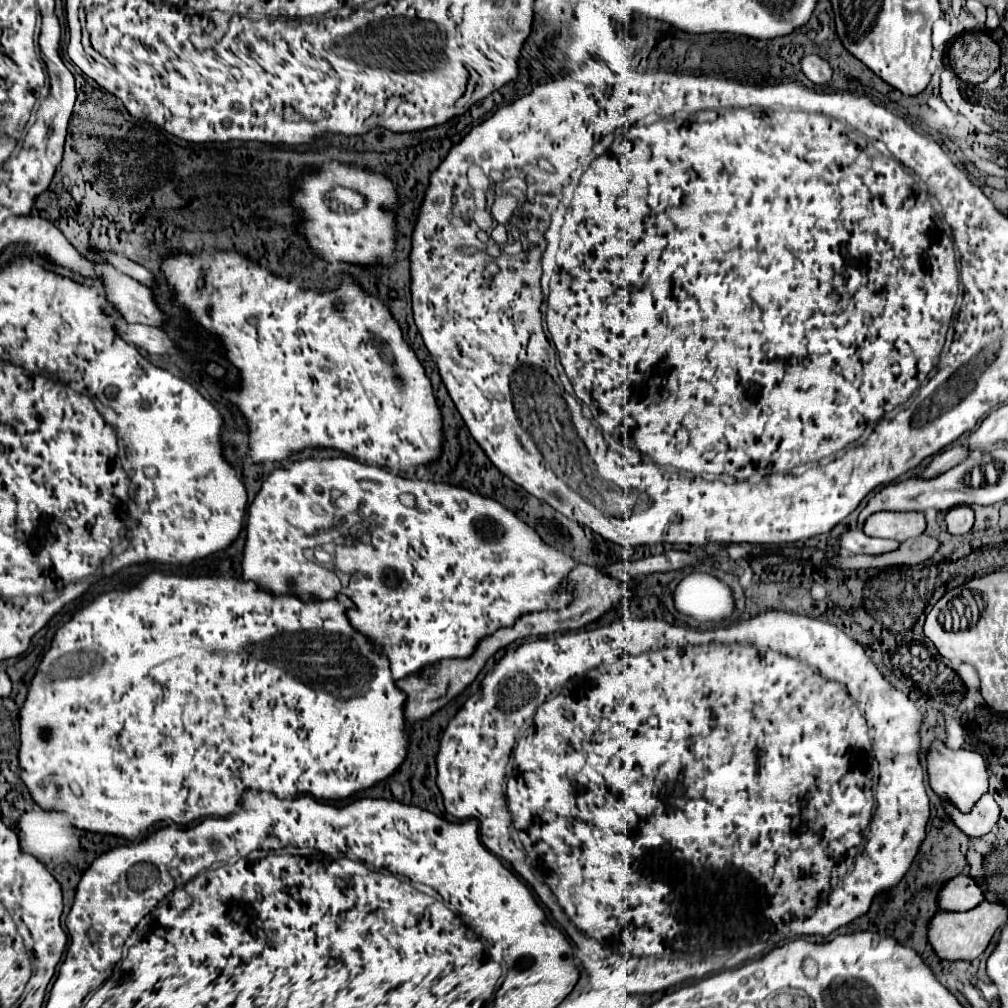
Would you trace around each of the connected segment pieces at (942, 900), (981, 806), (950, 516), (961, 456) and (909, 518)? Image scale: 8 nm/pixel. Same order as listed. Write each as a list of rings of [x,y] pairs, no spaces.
[[[956,876],[950,882],[944,884],[944,888],[938,894],[938,904],[942,904],[942,910],[970,910],[976,908],[984,900],[984,892],[976,884],[972,876]]]
[[[986,794],[980,798],[980,802],[976,802],[976,806],[972,808],[970,814],[962,814],[960,810],[956,810],[952,804],[944,804],[946,812],[950,814],[952,822],[968,836],[974,836],[974,838],[980,838],[984,834],[988,834],[998,818],[1000,818],[1000,806],[996,804],[996,800],[992,798],[992,794]]]
[[[956,506],[956,508],[948,510],[946,524],[948,524],[950,534],[966,534],[966,532],[970,532],[970,528],[974,524],[972,508],[970,506]]]
[[[954,446],[950,450],[944,450],[942,454],[934,456],[934,460],[926,466],[924,476],[938,476],[950,468],[954,468],[956,464],[964,462],[970,456],[970,450],[966,446]]]
[[[878,512],[866,520],[862,530],[872,538],[892,538],[904,542],[924,534],[926,518],[922,512]]]

